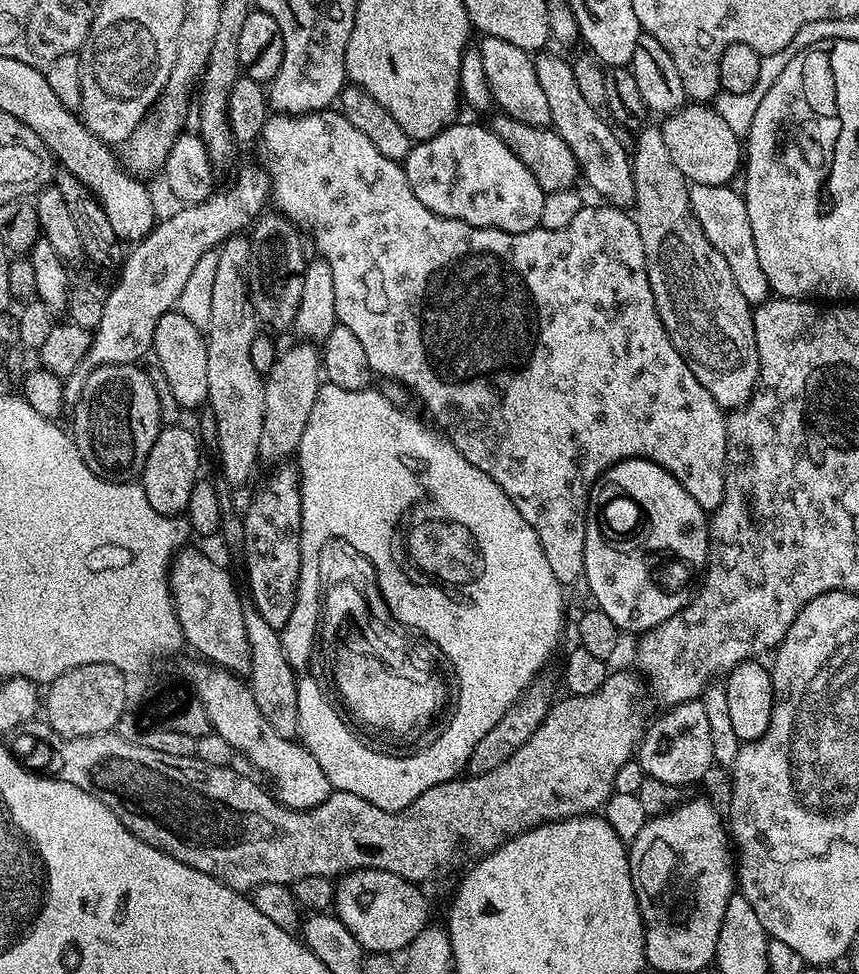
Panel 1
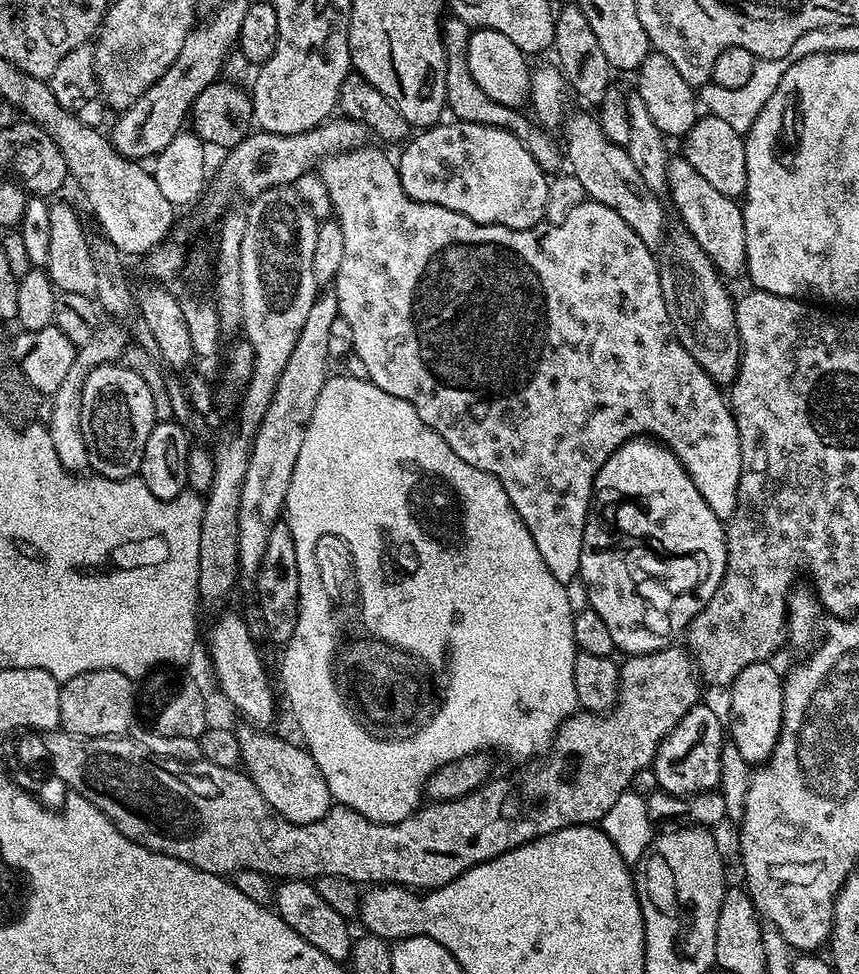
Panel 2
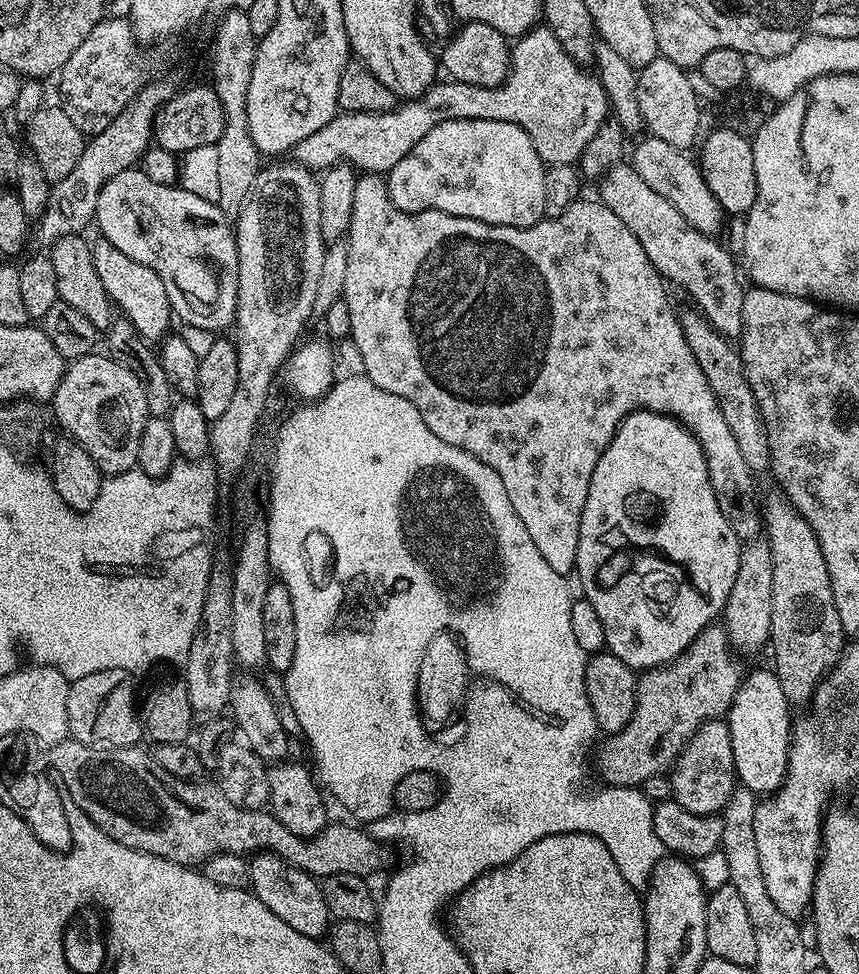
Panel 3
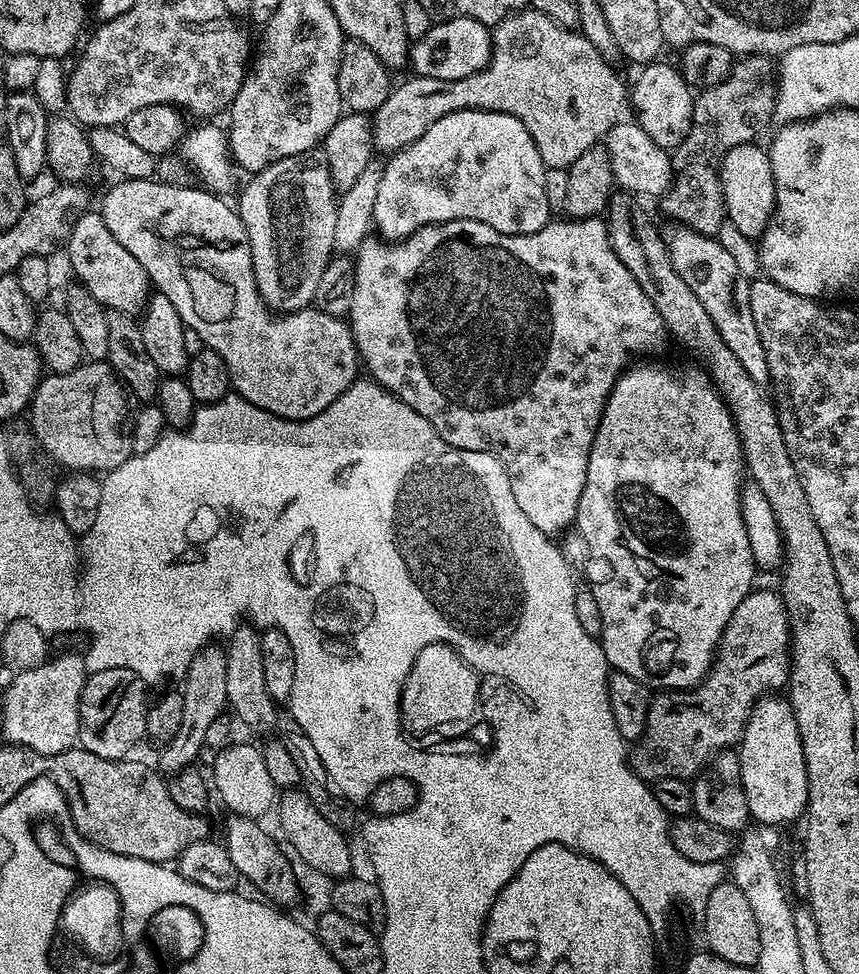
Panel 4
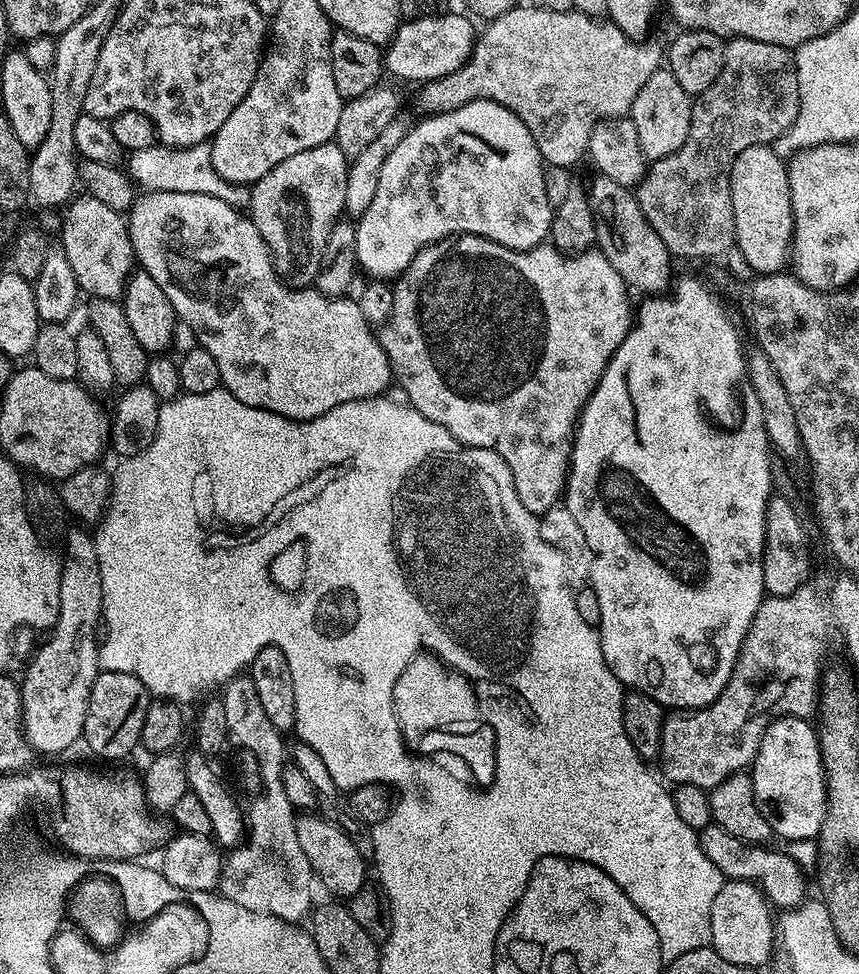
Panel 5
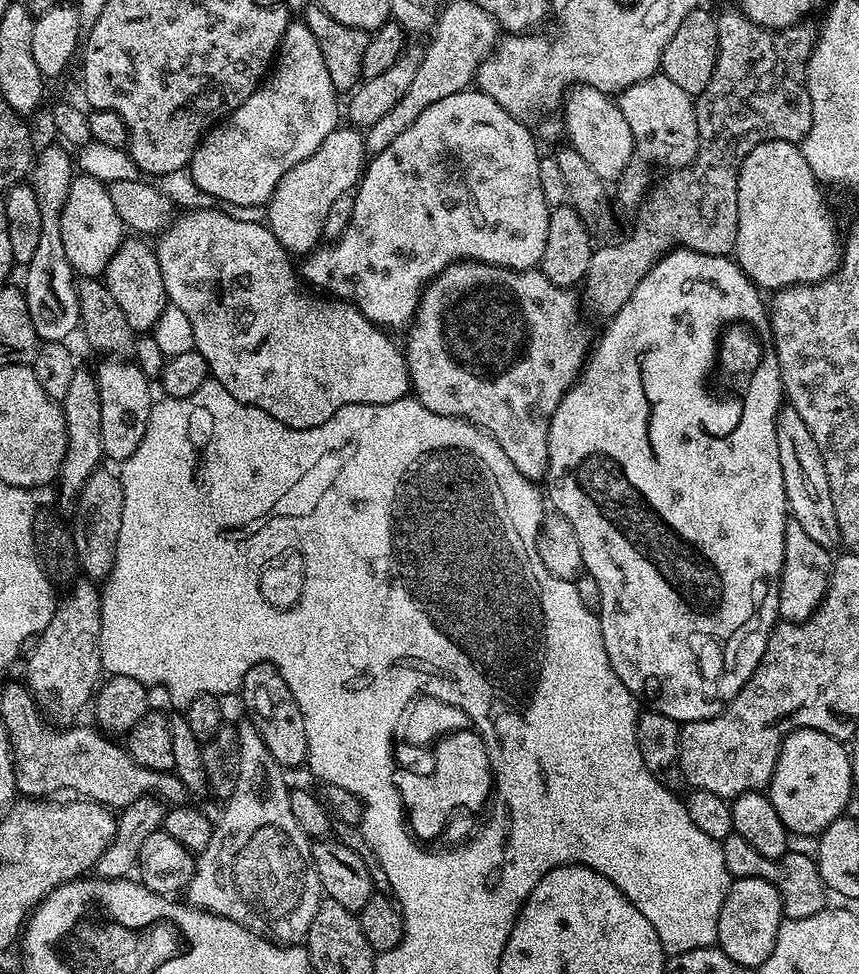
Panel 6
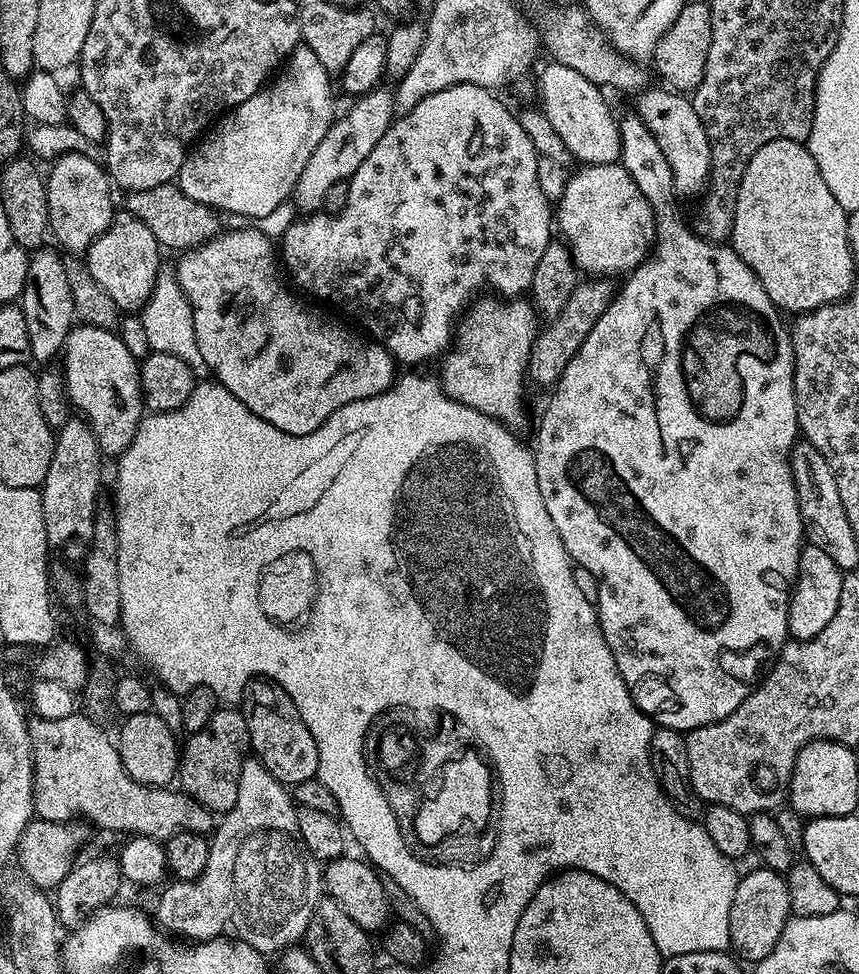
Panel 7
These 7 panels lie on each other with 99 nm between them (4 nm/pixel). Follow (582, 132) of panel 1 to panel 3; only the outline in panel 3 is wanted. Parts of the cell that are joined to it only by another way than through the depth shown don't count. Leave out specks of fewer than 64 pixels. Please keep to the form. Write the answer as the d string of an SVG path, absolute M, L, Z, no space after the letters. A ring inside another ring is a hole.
M621 162L613 166L599 181L598 199L605 204L630 232L638 238L639 245L646 251L646 256L664 277L669 285L677 284L691 303L703 314L722 335L729 338L739 337L742 330L742 302L745 285L740 285L740 276L736 273L736 264L732 256L719 243L717 237L702 234L702 230L694 230L658 190L654 190L647 182L642 182L633 170L631 163Z

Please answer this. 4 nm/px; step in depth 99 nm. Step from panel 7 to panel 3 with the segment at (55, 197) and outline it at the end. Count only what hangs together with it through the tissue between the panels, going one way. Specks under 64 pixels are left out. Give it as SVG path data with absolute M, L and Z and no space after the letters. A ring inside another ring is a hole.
M103 238L97 241L92 244L92 258L94 270L98 272L98 278L102 282L102 290L106 290L119 311L120 308L124 311L121 312L123 319L131 322L143 340L163 341L169 335L168 327L174 324L174 313L170 298L166 298L166 286L162 286L162 278L158 278L158 274L150 270L150 266L142 266L142 262L136 262L122 254L110 241Z

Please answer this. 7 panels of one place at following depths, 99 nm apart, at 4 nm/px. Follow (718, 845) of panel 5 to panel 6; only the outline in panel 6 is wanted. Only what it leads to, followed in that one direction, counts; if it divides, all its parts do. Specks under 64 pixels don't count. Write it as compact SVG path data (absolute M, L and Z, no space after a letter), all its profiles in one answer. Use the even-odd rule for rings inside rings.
M735 834L727 836L721 843L720 849L722 858L726 858L726 870L729 877L738 880L762 878L777 888L784 903L784 915L787 919L810 918L810 914L818 914L824 908L829 907L829 888L824 884L817 861L811 855L808 854L808 857L804 852L790 850L780 860L771 860L758 854L758 850L754 850L754 846L746 842L746 838Z

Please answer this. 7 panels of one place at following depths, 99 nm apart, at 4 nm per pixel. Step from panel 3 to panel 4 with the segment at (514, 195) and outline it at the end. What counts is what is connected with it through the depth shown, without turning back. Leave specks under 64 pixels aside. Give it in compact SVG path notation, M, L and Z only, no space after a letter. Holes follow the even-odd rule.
M458 110L458 114L438 118L422 138L387 157L372 223L375 231L388 242L399 242L419 228L451 220L486 222L486 226L494 226L494 230L502 234L534 234L550 223L544 169L542 154L538 154L530 130L526 130L518 118L497 112Z

